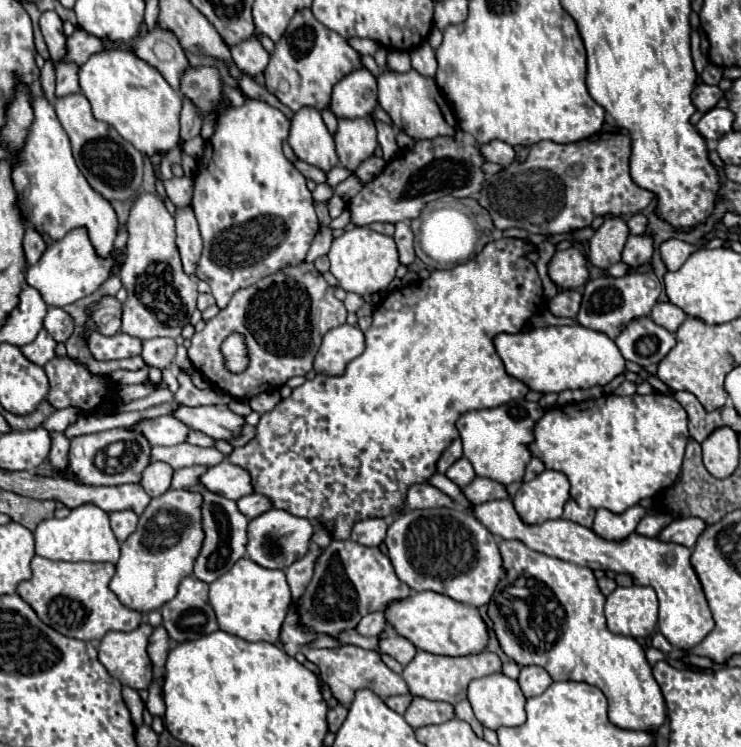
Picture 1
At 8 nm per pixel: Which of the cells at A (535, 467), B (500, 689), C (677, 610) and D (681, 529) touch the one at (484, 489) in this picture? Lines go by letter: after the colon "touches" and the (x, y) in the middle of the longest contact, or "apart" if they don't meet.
A: apart
B: apart
C: touches (491, 500)
D: apart

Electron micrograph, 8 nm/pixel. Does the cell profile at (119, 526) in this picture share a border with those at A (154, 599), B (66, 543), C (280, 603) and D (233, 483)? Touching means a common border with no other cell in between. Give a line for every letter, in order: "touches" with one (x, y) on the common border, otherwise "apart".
A: touches (132, 532)
B: touches (112, 530)
C: apart
D: apart

